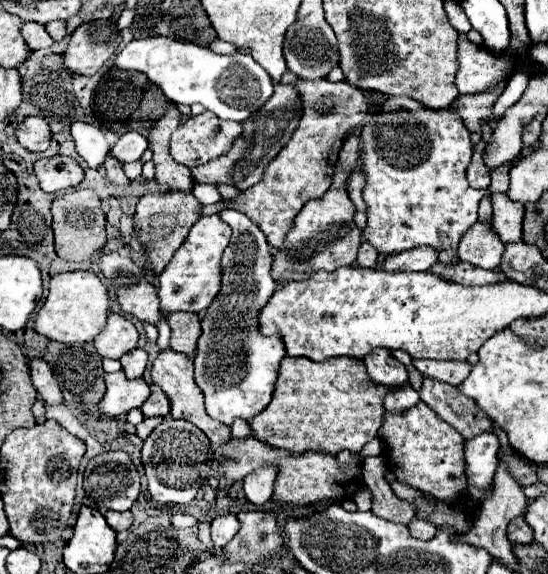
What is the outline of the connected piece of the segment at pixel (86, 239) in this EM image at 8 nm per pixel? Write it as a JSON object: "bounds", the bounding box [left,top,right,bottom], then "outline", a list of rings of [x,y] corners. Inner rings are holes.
{"bounds":[52,190,106,262],"outline":[[[74,190],[54,198],[52,218],[54,248],[60,258],[68,262],[82,262],[102,250],[106,240],[106,214],[100,208],[100,198],[92,190]]]}

